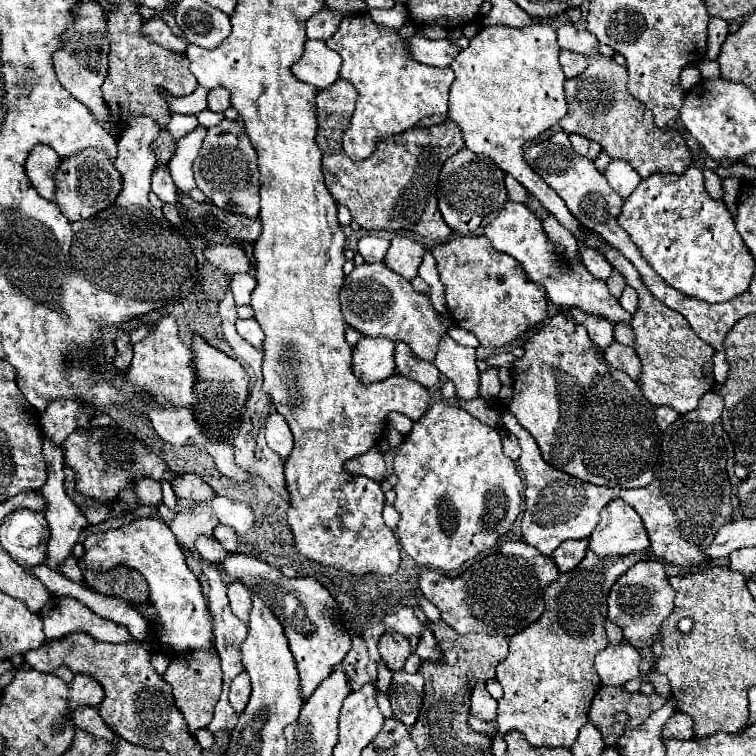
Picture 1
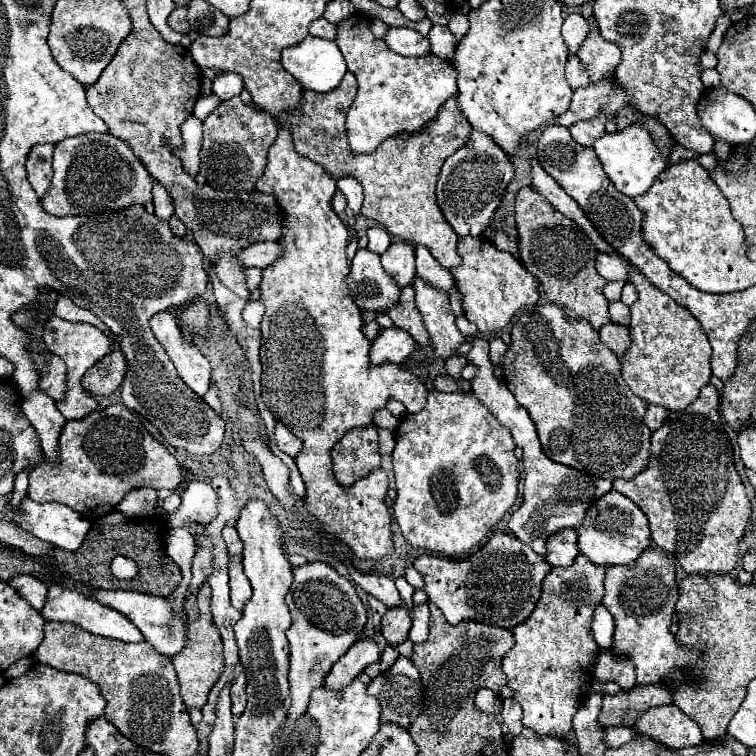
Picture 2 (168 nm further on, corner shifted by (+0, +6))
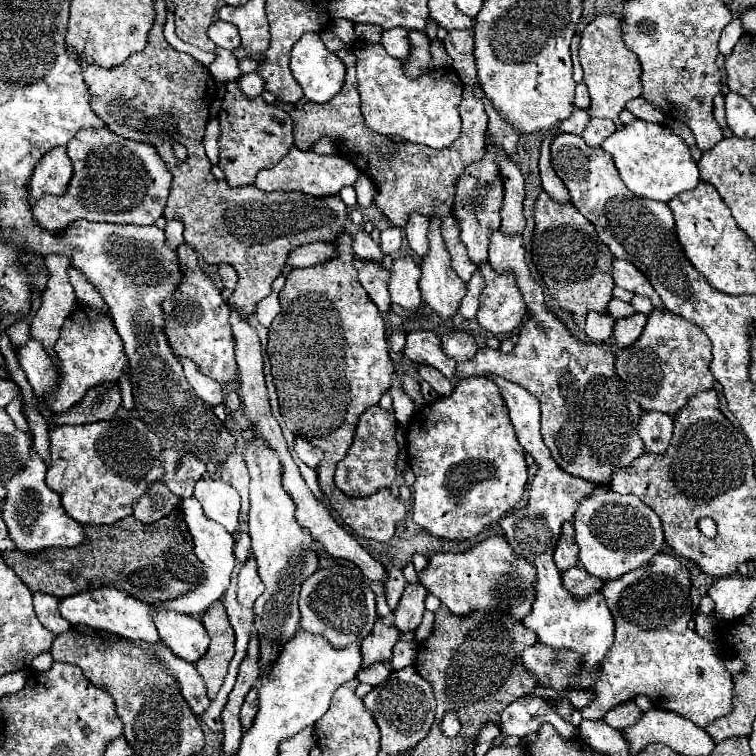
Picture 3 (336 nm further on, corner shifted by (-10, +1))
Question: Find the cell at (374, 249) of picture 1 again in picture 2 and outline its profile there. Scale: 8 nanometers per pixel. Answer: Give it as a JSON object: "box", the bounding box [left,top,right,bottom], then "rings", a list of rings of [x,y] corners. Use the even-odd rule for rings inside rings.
{"box":[368,228,390,254],"rings":[[[370,228],[368,230],[368,250],[376,252],[376,254],[384,254],[390,246],[390,234],[384,228]]]}

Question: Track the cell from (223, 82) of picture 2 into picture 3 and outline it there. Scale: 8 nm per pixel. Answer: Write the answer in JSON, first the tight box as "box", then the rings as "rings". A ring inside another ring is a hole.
{"box":[236,73,264,99],"rings":[[[246,73],[246,75],[242,75],[242,77],[236,81],[236,85],[238,85],[238,89],[240,89],[248,99],[258,97],[258,95],[264,91],[264,83],[262,83],[262,79],[260,79],[256,73]]]}

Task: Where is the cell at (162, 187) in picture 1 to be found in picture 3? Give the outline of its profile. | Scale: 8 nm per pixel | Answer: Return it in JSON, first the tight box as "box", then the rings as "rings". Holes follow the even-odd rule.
{"box":[166,221,184,247],"rings":[[[168,221],[166,223],[166,241],[168,241],[168,245],[170,247],[178,247],[180,243],[184,243],[184,237],[182,237],[182,231],[184,231],[184,225],[182,225],[182,221]]]}

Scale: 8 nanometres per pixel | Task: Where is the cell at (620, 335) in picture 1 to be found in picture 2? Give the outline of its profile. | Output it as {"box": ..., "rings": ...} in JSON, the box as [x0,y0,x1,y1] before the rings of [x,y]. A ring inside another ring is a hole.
{"box":[608,300,630,326],"rings":[[[620,300],[618,302],[610,302],[608,310],[610,310],[610,320],[612,322],[624,324],[624,326],[630,324],[630,308],[624,302],[620,302]]]}

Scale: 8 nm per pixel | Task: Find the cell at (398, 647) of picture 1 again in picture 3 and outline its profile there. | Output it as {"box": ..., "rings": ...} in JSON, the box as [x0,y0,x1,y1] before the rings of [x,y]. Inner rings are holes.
{"box":[394,585,428,633],"rings":[[[406,585],[402,599],[394,611],[394,627],[400,633],[416,631],[424,615],[424,599],[428,591],[422,585]]]}

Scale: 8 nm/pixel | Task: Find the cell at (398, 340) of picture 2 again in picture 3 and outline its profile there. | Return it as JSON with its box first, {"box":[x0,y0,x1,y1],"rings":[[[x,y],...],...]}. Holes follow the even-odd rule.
{"box":[402,331,458,381],"rings":[[[412,331],[406,335],[406,345],[402,349],[402,355],[414,363],[424,363],[436,367],[442,375],[446,375],[452,381],[458,381],[456,377],[456,361],[446,357],[440,345],[440,339],[430,331]]]}

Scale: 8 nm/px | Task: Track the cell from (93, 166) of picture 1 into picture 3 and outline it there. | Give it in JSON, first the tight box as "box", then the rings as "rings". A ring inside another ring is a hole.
{"box":[32,129,172,231],"rings":[[[82,129],[68,143],[68,157],[74,167],[70,197],[46,195],[32,205],[42,227],[62,231],[76,219],[152,225],[162,217],[172,175],[152,145],[118,137],[110,129]]]}

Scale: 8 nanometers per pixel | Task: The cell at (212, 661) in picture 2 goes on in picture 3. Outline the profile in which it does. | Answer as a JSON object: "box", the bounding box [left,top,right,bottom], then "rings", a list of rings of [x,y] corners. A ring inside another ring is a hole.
{"box":[194,601,234,699],"rings":[[[216,601],[206,609],[206,613],[202,615],[202,623],[212,641],[208,651],[194,663],[194,667],[206,681],[208,699],[214,699],[226,677],[228,663],[234,657],[234,631],[230,627],[222,601]]]}

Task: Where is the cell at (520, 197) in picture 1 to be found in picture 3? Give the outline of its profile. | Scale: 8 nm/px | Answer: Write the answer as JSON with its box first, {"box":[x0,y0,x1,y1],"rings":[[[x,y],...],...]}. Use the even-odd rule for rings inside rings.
{"box":[532,191,614,329],"rings":[[[542,191],[534,201],[534,235],[532,235],[532,259],[542,275],[550,295],[562,309],[574,315],[580,329],[586,327],[586,315],[590,311],[606,313],[612,299],[614,281],[610,275],[612,255],[610,249],[598,239],[594,225],[582,217],[572,205],[560,205]]]}

